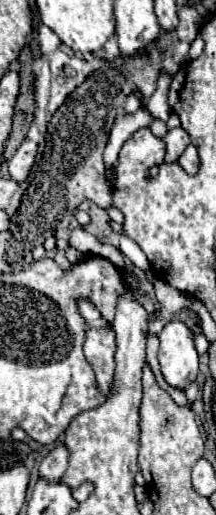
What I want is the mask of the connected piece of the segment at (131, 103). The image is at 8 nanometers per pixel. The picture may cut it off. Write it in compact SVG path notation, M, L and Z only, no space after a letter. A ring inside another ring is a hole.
M135 91L135 93L127 95L125 105L123 105L123 111L125 111L125 113L135 113L141 105L143 105L143 95L141 95L139 91Z

